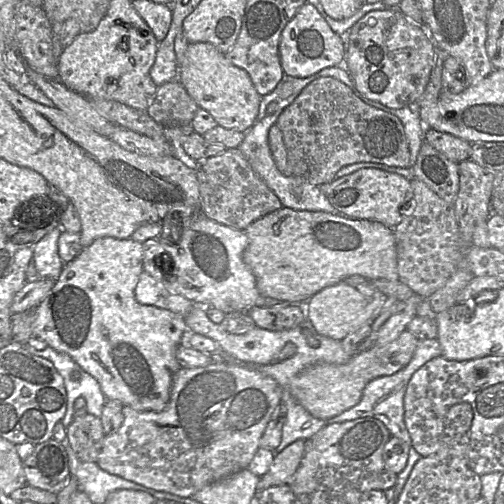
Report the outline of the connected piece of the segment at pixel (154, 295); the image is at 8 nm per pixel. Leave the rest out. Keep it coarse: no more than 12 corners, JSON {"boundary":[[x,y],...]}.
{"boundary":[[143,271],[135,298],[185,317],[194,303]]}

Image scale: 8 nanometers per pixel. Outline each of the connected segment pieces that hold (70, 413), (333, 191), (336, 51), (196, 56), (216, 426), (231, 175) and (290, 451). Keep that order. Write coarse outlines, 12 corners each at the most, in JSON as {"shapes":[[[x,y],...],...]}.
{"shapes":[[[51,347],[33,355],[49,360],[64,380],[64,427],[74,420],[74,403],[101,416],[106,398],[98,381],[69,355]],[[364,168],[320,186],[339,214],[396,227],[410,180]],[[310,3],[285,25],[279,58],[305,78],[337,66],[344,44]],[[189,43],[178,81],[218,126],[254,124],[261,96],[210,43]],[[250,365],[180,368],[126,406],[98,466],[192,497],[248,467],[282,389]],[[239,148],[193,162],[203,216],[236,230],[283,207]],[[305,441],[275,453],[257,491],[288,485],[299,467]]]}

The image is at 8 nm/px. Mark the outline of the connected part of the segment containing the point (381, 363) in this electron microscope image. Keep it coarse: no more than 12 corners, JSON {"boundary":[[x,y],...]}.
{"boundary":[[405,330],[345,364],[318,363],[289,392],[326,420],[355,406],[371,380],[412,359]]}

